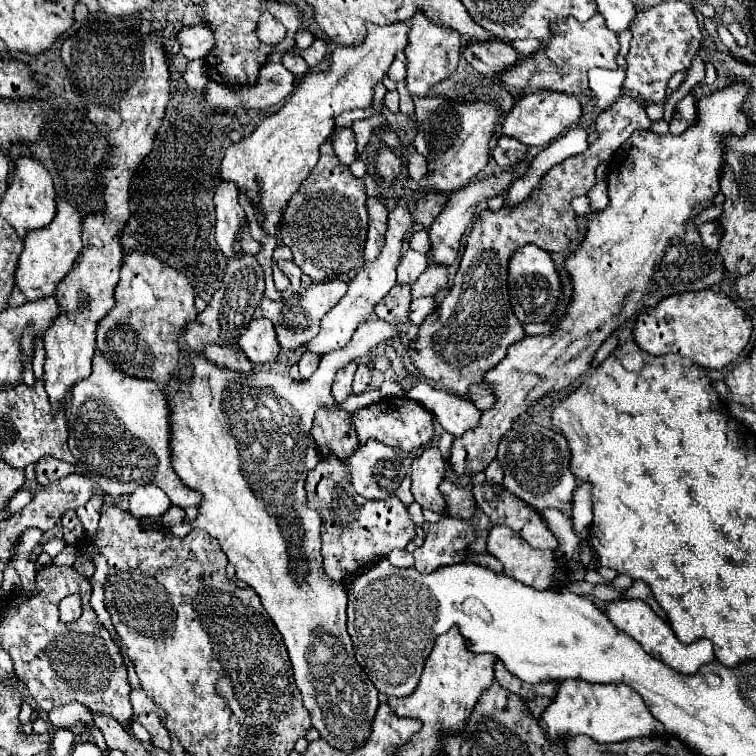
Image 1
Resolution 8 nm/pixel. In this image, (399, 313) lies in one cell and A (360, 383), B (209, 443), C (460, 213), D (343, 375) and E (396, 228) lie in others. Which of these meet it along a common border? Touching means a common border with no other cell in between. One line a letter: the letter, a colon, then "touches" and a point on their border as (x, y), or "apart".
A: apart
B: touches (388, 323)
C: apart
D: apart
E: touches (383, 297)

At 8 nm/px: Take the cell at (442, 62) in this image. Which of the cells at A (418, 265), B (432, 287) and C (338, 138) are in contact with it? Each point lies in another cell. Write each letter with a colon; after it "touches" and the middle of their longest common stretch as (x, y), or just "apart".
A: apart
B: apart
C: apart

